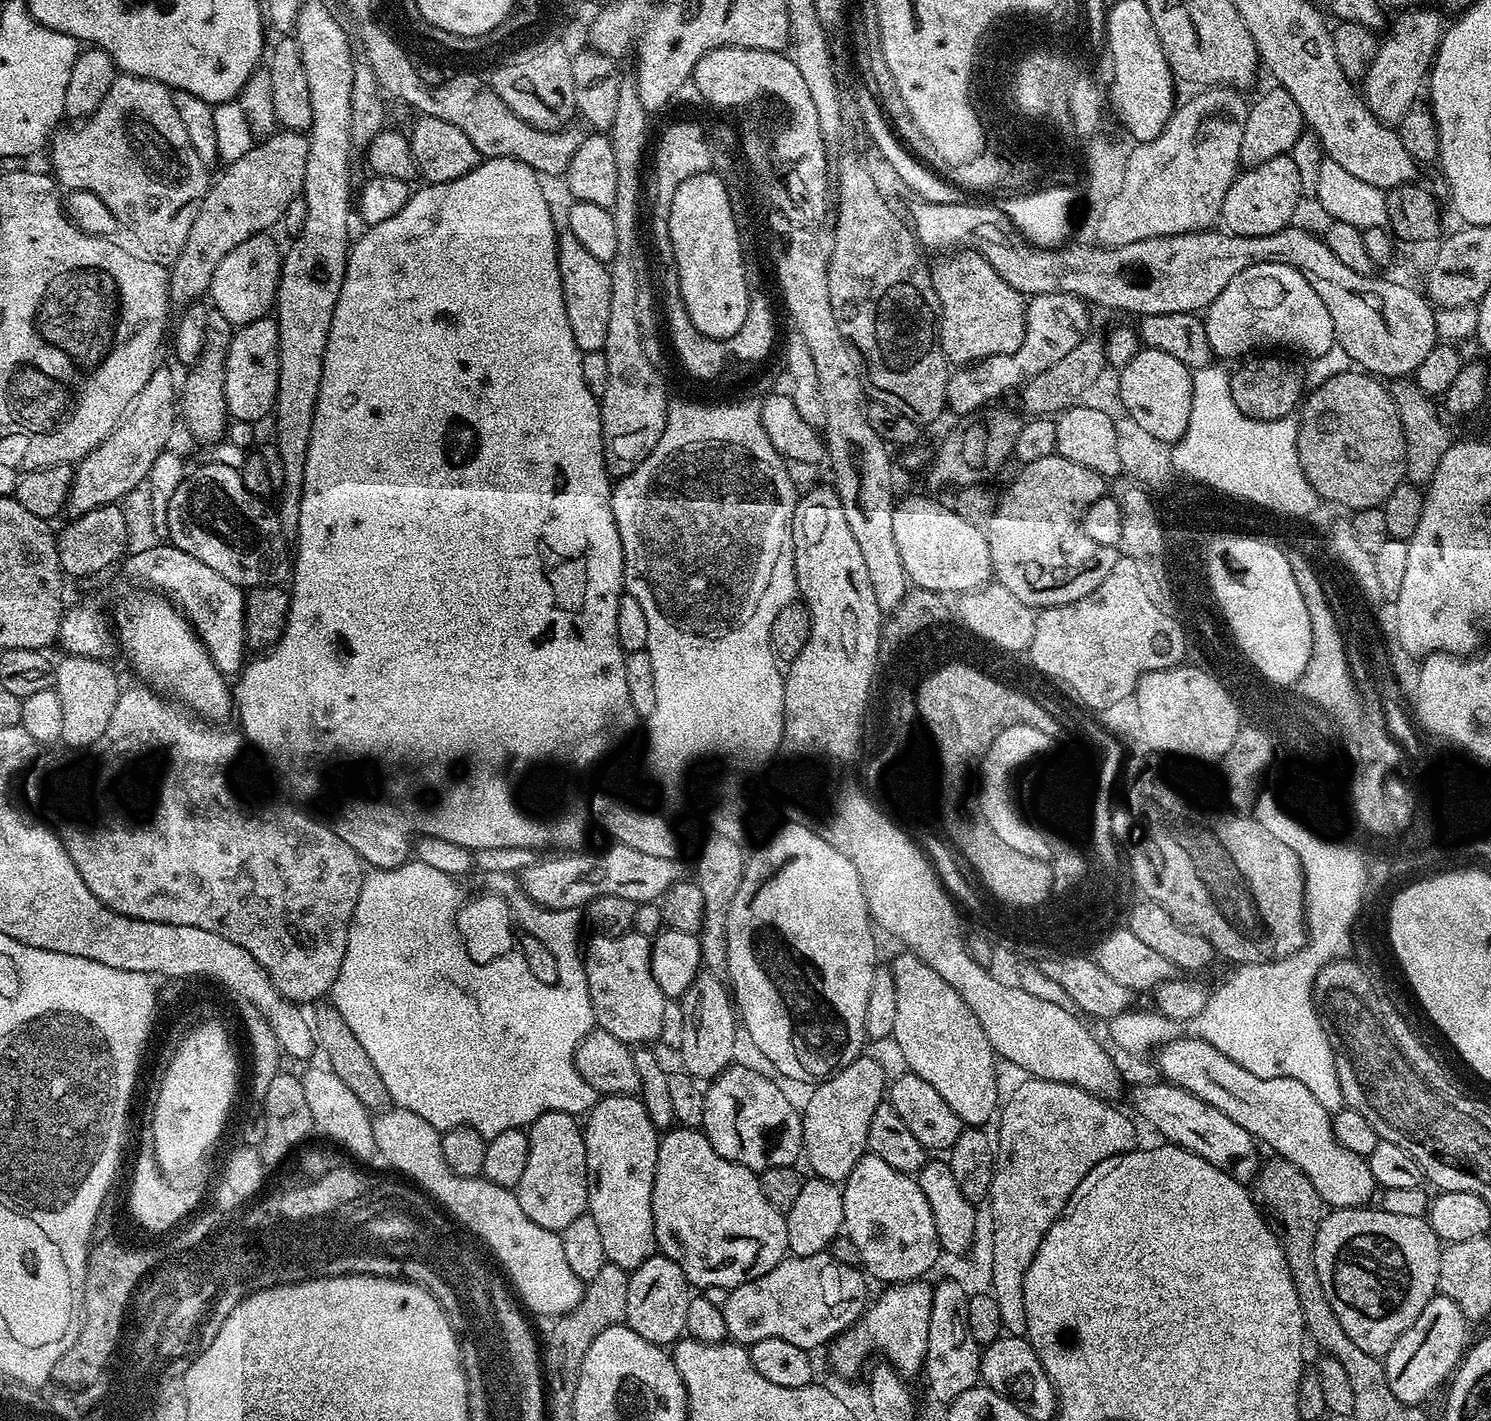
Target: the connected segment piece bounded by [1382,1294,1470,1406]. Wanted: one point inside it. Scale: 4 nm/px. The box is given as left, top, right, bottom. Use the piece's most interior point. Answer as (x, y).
(1429, 1352)

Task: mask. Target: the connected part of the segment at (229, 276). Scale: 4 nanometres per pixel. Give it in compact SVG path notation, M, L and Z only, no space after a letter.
M258 232L246 238L220 262L210 278L207 295L212 296L211 307L222 314L234 326L261 320L273 311L276 288L280 284L282 248L268 232Z

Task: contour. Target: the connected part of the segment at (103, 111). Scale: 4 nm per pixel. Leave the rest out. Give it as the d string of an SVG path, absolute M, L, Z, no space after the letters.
M117 75L115 82L106 94L106 98L102 98L98 110L94 110L92 116L89 116L79 126L61 127L50 137L50 149L52 148L50 172L57 185L64 190L88 191L97 195L109 207L110 213L117 220L119 227L124 230L129 228L132 231L133 238L144 247L142 249L143 255L161 262L175 260L177 254L182 250L182 246L186 246L186 234L190 234L190 226L194 226L194 218L198 218L198 210L210 187L209 169L202 162L202 158L198 158L198 154L194 154L194 146L190 146L190 137L186 134L186 126L182 126L182 118L178 118L178 110L174 110L172 94L173 89L169 88L167 84L159 84L157 80L147 80L145 76Z

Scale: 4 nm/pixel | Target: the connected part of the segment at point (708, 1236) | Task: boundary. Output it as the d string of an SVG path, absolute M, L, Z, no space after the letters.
M683 1126L673 1127L663 1133L656 1150L656 1177L654 1178L654 1190L652 1191L652 1217L654 1218L654 1230L656 1231L656 1247L661 1253L679 1266L682 1274L686 1274L689 1285L698 1286L703 1290L710 1286L722 1286L729 1290L737 1288L740 1284L750 1282L778 1266L778 1262L789 1255L788 1250L788 1222L785 1213L779 1208L770 1206L766 1202L766 1194L762 1194L762 1186L757 1173L752 1172L746 1166L736 1164L733 1160L722 1158L714 1150L714 1146L708 1141L703 1131Z

